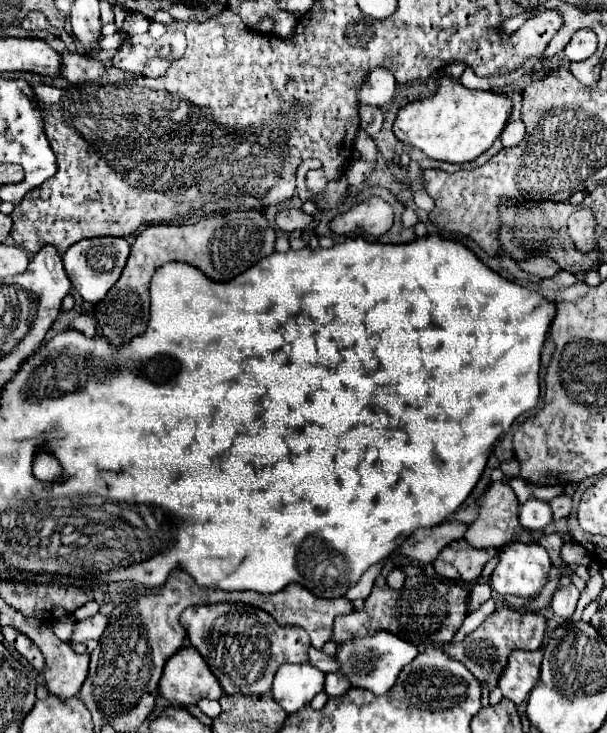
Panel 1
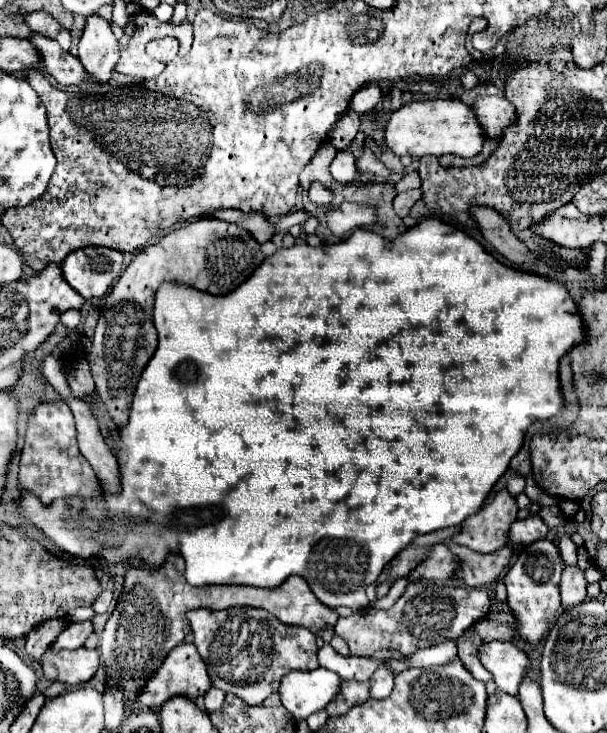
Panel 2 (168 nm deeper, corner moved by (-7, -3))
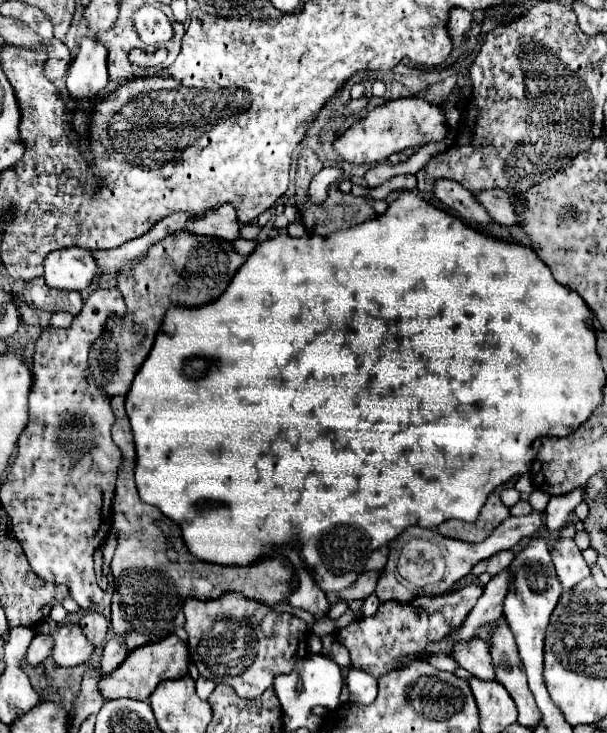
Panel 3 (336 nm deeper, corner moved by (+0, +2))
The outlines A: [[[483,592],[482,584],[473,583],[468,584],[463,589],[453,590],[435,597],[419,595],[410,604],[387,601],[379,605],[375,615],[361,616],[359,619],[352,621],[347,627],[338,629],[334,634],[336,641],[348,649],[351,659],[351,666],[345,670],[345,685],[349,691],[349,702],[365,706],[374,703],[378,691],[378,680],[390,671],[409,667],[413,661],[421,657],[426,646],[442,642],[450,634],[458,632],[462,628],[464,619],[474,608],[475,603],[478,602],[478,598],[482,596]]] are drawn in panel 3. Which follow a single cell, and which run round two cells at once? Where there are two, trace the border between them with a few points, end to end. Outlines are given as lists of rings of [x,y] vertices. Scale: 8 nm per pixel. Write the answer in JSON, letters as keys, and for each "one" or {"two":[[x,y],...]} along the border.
{"A":{"two":[[351,666],[361,668],[377,680]]}}

